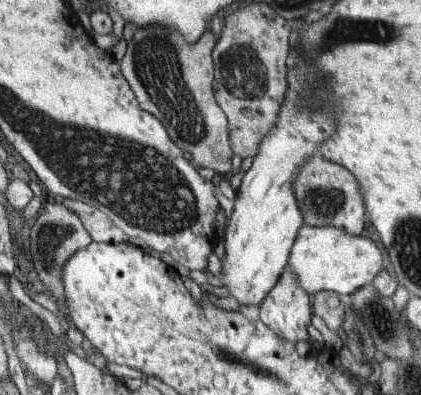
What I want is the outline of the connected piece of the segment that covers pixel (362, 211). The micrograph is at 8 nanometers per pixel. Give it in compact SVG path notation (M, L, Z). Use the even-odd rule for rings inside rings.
M316 154L308 157L308 161L298 169L291 184L296 194L296 204L300 206L300 212L304 214L304 225L334 226L352 236L362 234L364 222L366 222L366 206L360 194L358 180L350 170Z

